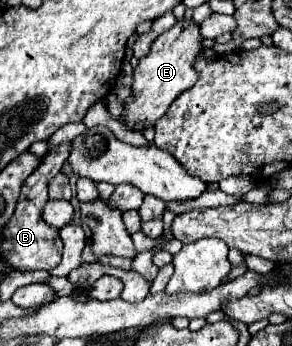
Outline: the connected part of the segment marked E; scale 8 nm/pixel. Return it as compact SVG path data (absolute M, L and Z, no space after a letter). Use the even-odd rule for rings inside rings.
M179 20L173 28L165 30L153 44L147 56L143 56L133 70L133 84L131 84L131 98L123 100L123 124L133 132L141 132L155 122L169 110L171 102L191 88L197 82L197 72L193 68L195 58L203 52L199 26L195 22Z

